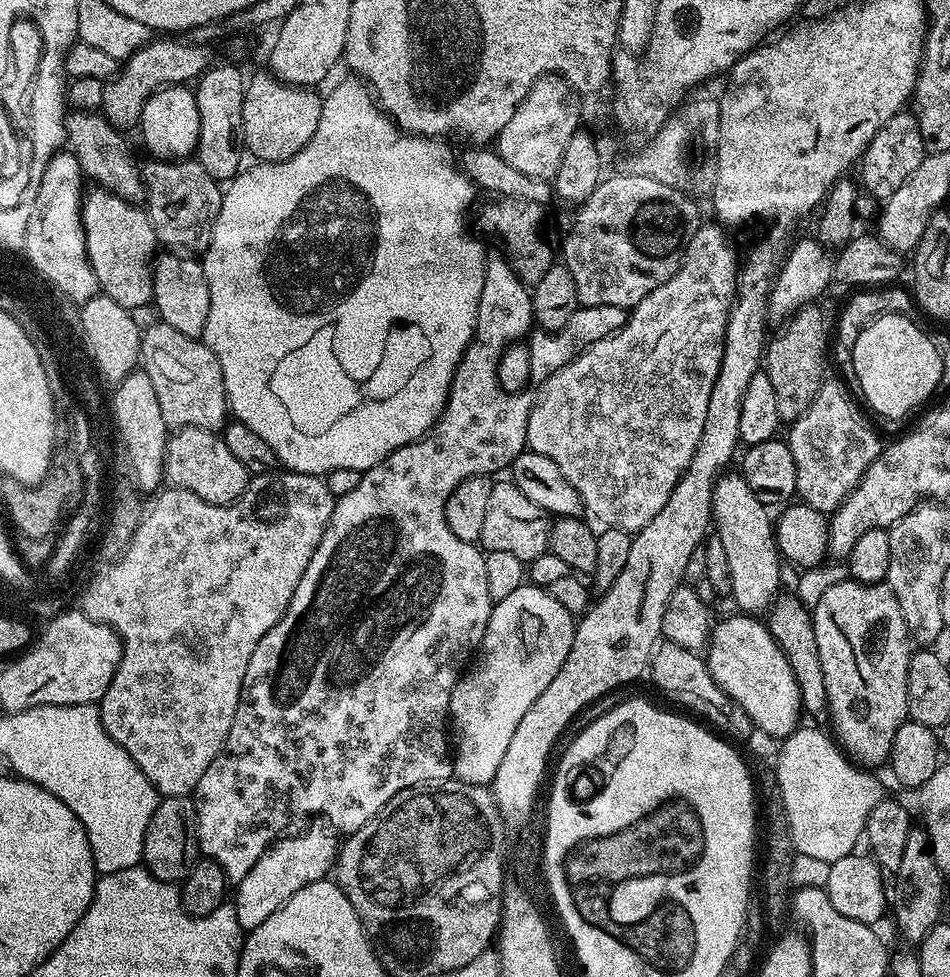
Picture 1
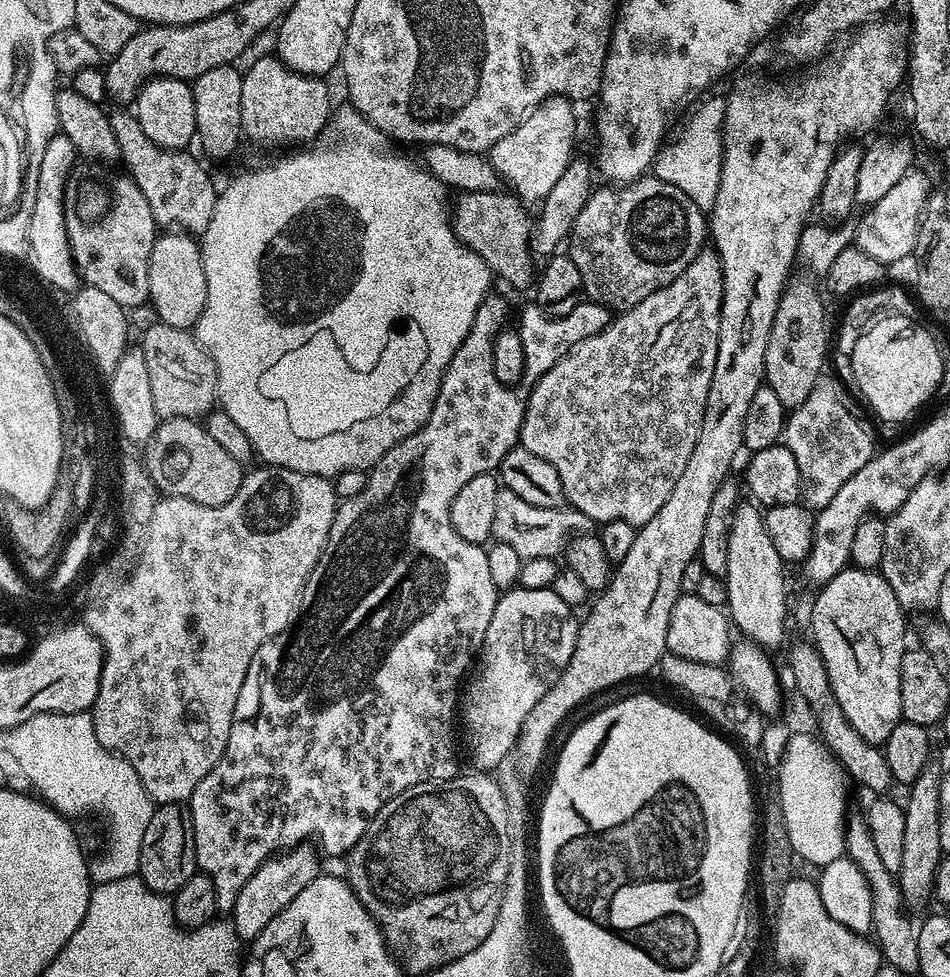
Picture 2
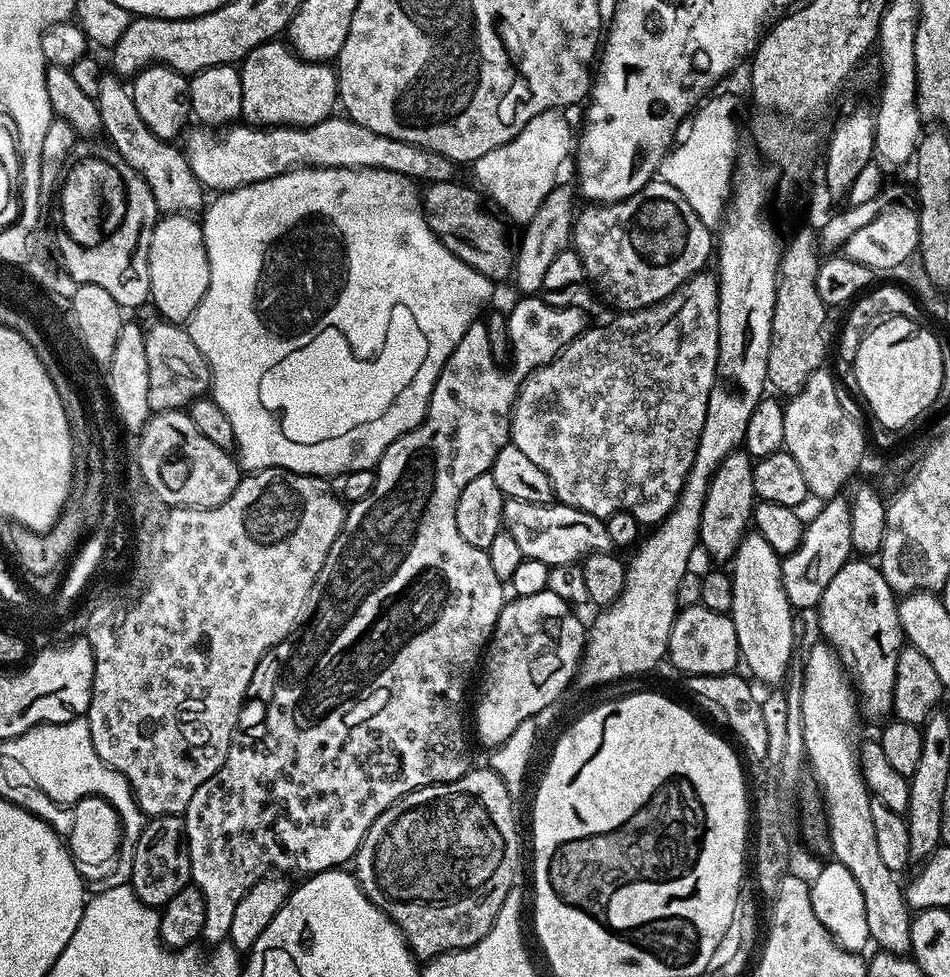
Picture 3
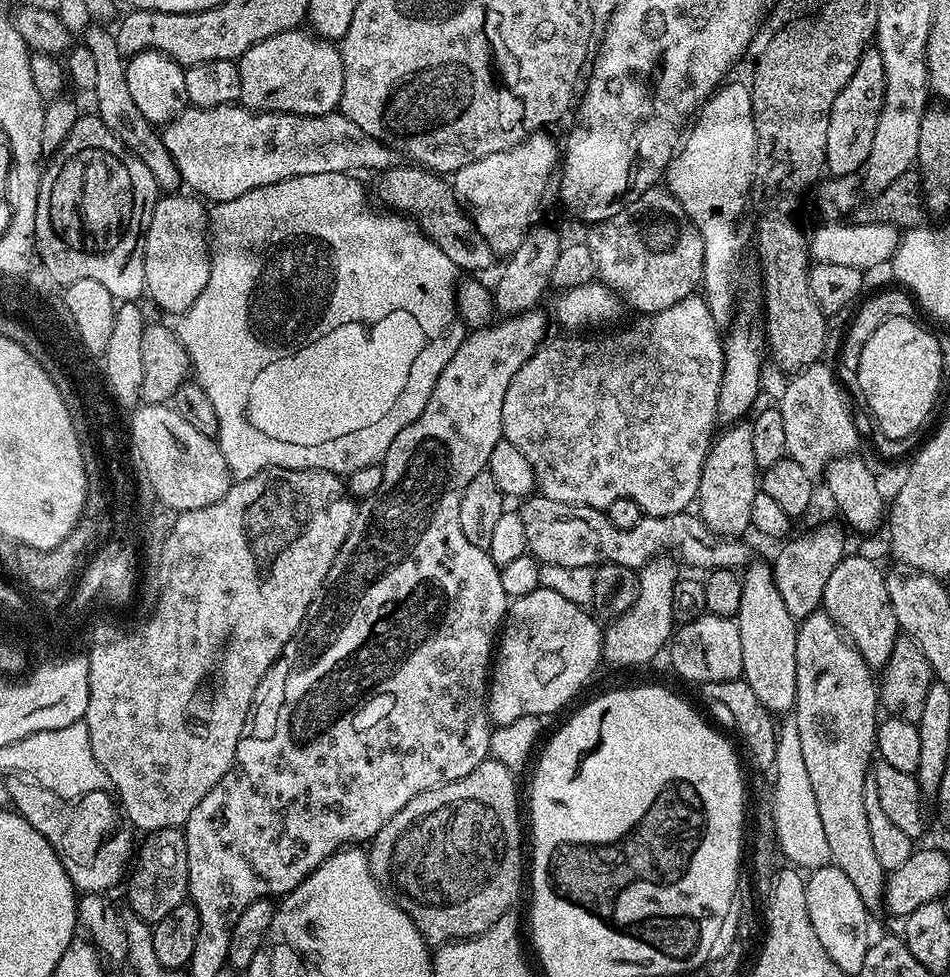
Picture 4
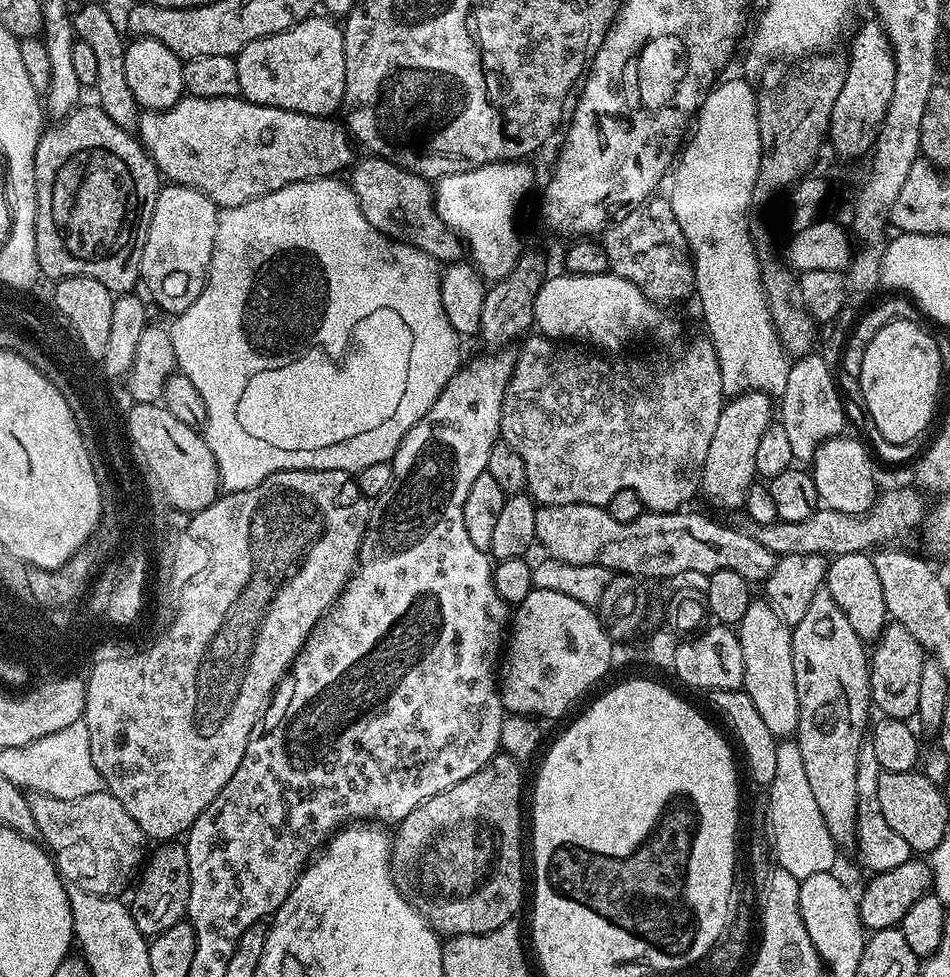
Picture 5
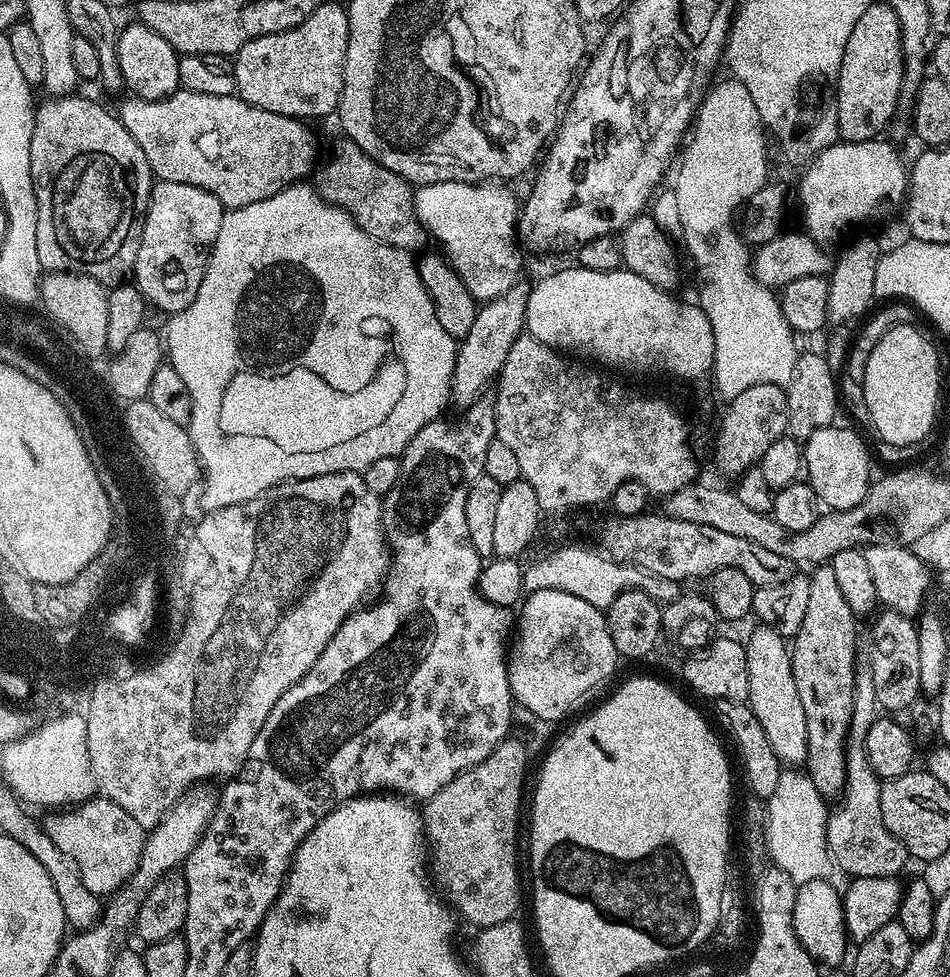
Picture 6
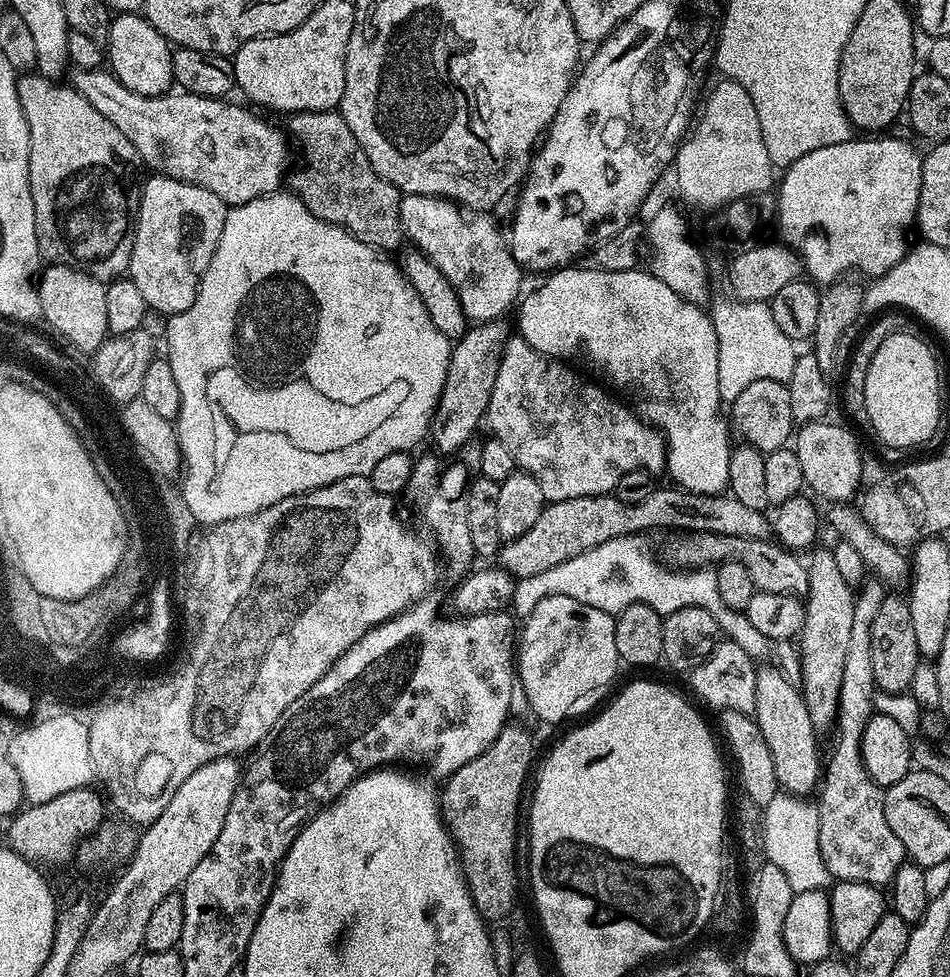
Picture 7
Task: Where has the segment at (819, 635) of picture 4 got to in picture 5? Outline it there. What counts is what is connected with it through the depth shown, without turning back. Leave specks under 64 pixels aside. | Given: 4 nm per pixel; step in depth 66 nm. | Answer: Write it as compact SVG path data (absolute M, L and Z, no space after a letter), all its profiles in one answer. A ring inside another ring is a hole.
M820 588L810 602L802 622L792 628L792 653L794 654L794 686L798 686L798 726L796 741L805 765L806 779L810 790L817 799L818 810L826 821L831 840L837 847L851 847L856 840L858 802L858 750L865 743L870 726L868 714L873 711L870 690L870 652L865 641L854 634L854 626L842 614L838 602L828 592Z

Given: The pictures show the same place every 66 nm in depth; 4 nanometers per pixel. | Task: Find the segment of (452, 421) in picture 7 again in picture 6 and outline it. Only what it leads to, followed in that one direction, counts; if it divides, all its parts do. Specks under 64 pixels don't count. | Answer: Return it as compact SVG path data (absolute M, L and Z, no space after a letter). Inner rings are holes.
M518 282L493 300L481 303L476 310L476 317L470 326L470 334L459 341L452 375L452 394L450 397L453 405L457 404L460 410L468 408L474 401L481 399L484 392L493 385L499 377L502 366L506 362L506 354L510 354L510 346L520 336L525 335L526 329L526 302L528 301L529 285Z

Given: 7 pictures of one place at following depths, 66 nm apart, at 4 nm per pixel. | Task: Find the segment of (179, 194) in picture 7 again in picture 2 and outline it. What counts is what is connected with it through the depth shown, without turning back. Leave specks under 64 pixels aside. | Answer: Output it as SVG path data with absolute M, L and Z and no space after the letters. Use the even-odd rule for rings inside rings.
M175 230L157 235L150 254L150 308L156 311L155 319L185 330L195 329L206 306L206 270L200 257L200 245L193 237Z

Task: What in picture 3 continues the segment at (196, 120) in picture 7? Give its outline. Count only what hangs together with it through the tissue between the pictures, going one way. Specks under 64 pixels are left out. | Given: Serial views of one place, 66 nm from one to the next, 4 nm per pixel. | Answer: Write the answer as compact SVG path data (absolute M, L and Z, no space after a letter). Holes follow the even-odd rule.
M333 114L327 120L305 128L253 126L247 122L236 122L231 126L196 126L196 129L194 128L187 133L188 141L182 144L184 157L188 159L190 170L194 170L194 178L198 178L198 182L205 190L212 191L213 188L213 193L216 194L233 192L235 188L241 188L244 184L264 182L266 178L274 178L283 172L291 172L294 168L382 168L402 174L413 182L450 180L454 176L453 161L447 160L442 154L434 150L426 150L422 146L414 146L405 140L374 134L374 130L366 130L366 126L349 120L343 114Z

